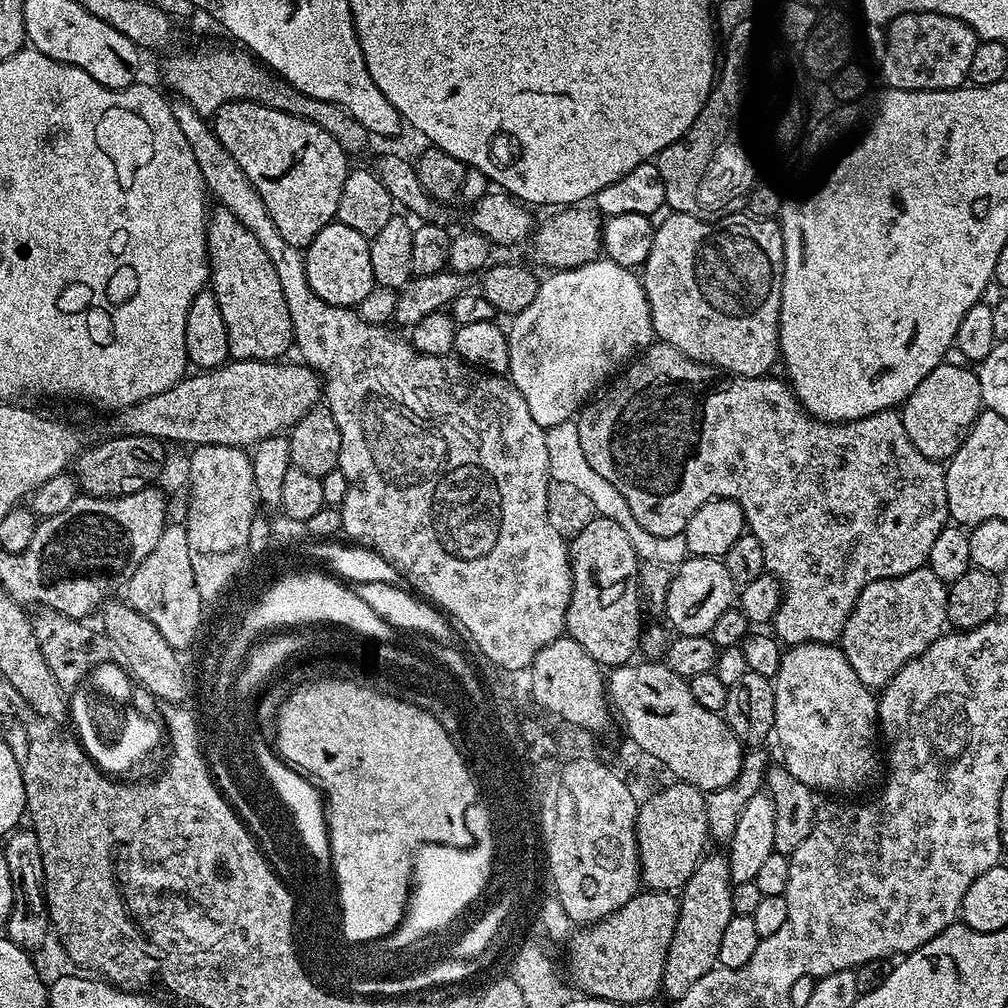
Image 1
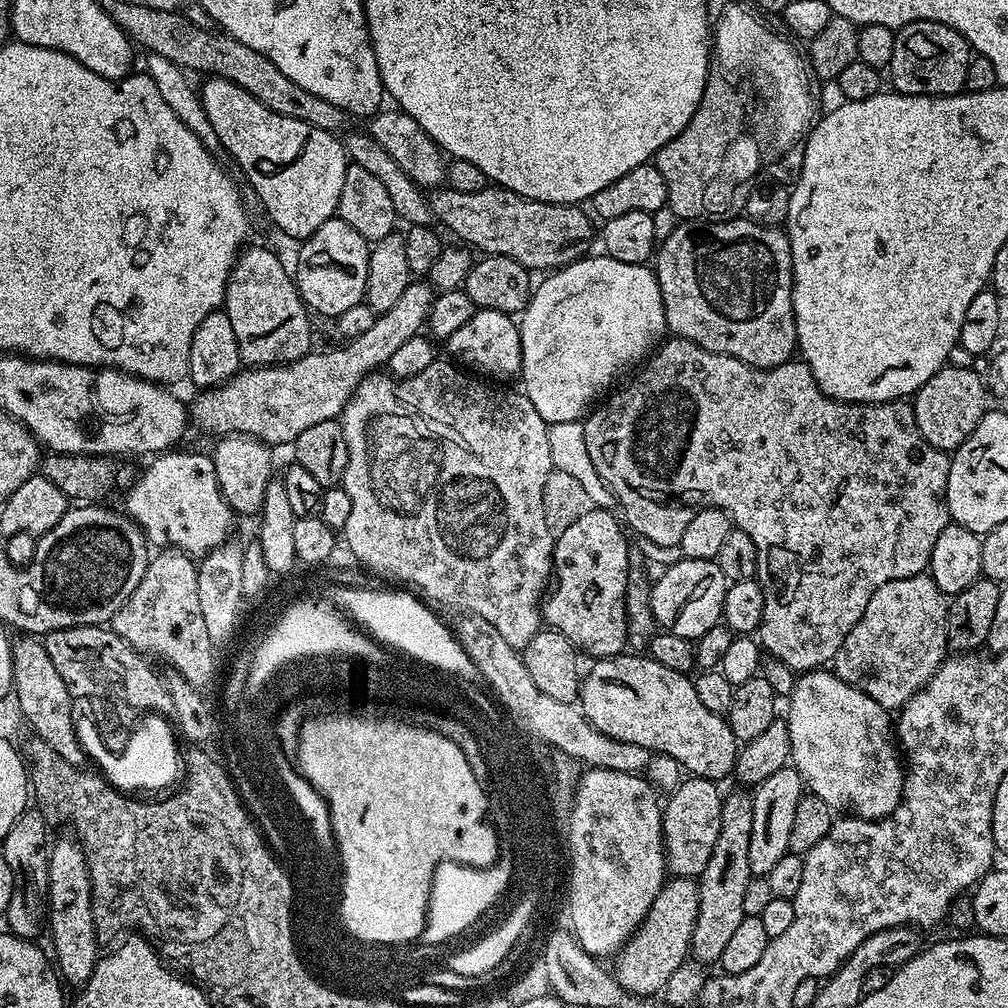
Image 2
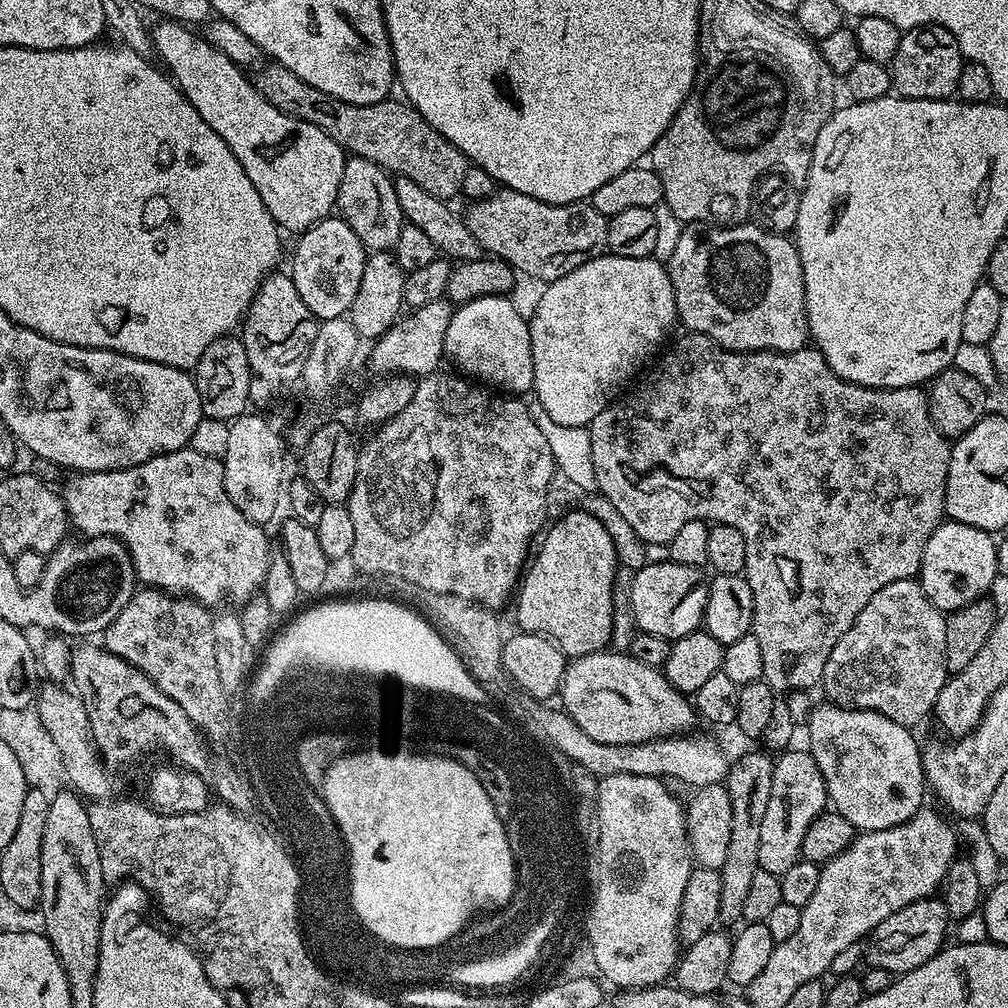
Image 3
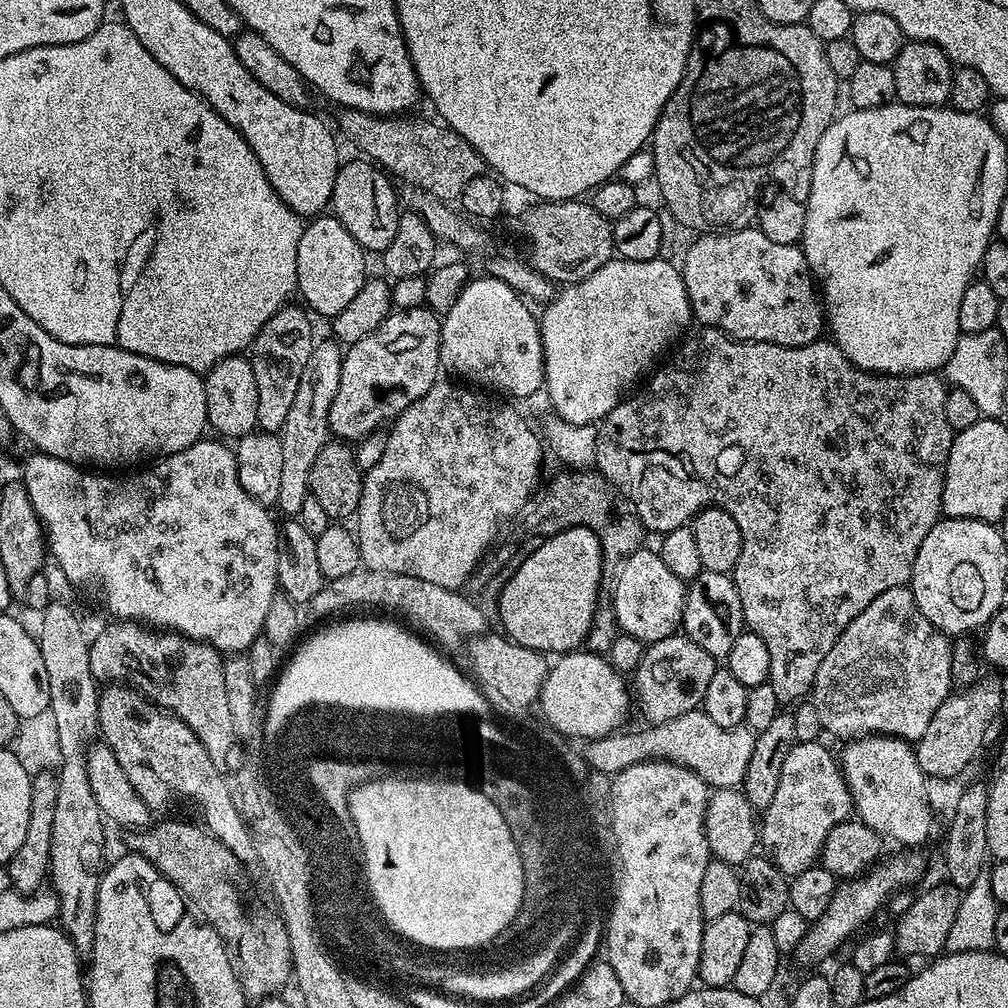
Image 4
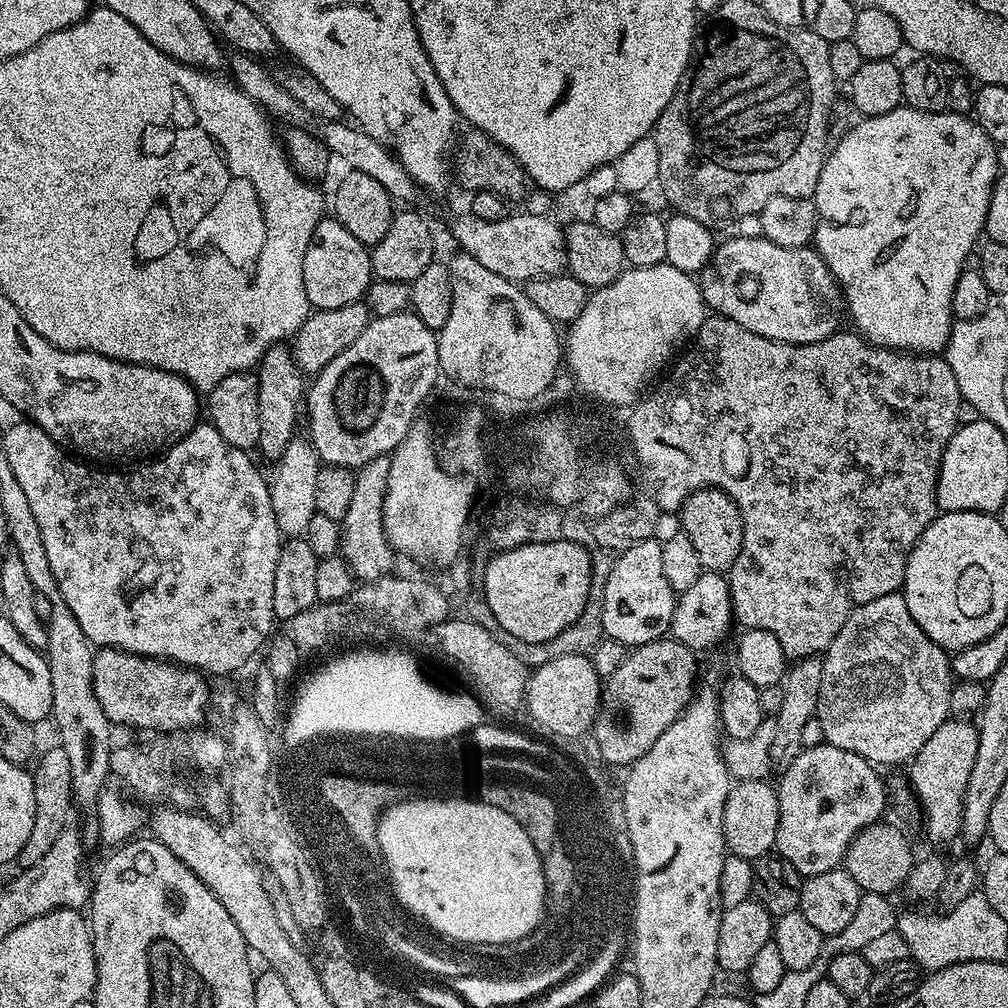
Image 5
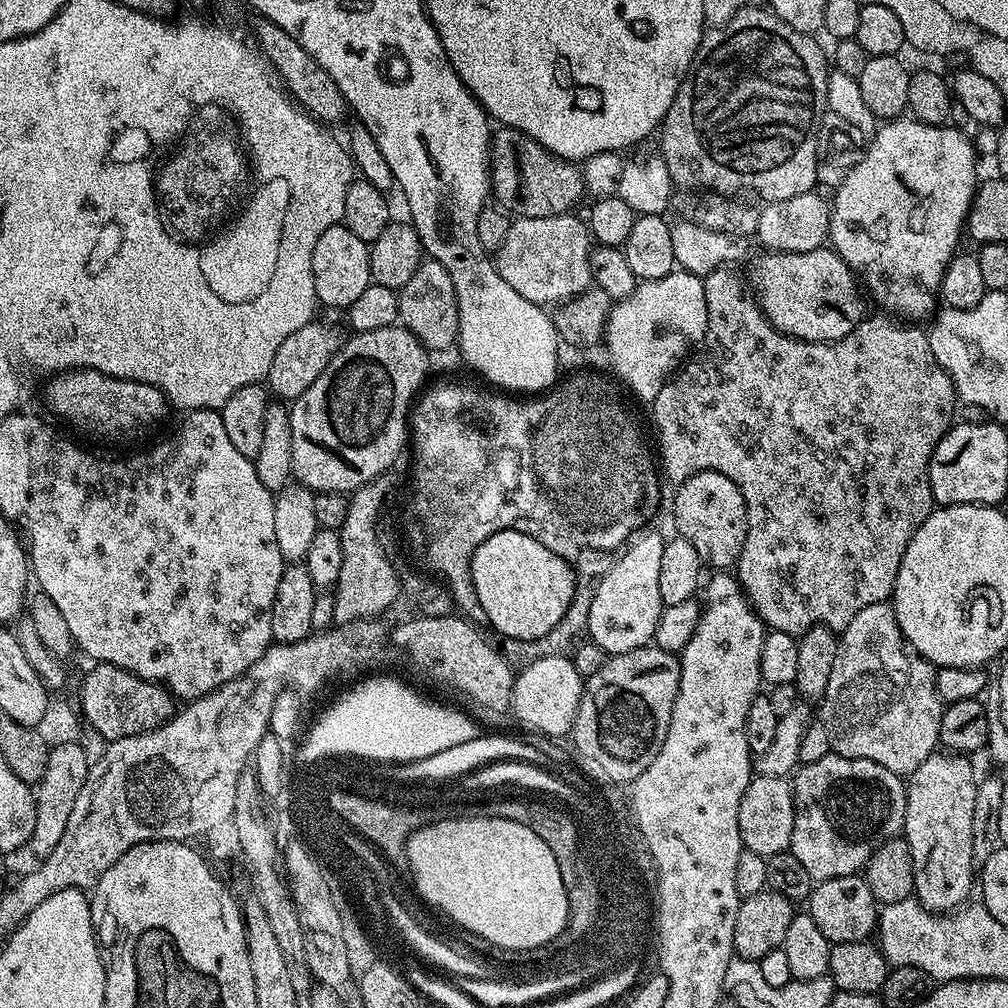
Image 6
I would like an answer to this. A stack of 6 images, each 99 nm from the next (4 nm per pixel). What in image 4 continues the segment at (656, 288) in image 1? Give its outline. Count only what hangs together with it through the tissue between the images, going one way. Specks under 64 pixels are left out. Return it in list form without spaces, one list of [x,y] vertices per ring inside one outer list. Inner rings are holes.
[[[759,227],[720,230],[715,234],[700,234],[684,252],[684,264],[679,265],[692,315],[706,328],[717,328],[733,340],[770,342],[778,346],[806,346],[821,339],[826,328],[826,313],[818,295],[818,284],[808,267],[803,247],[782,242],[770,242]]]

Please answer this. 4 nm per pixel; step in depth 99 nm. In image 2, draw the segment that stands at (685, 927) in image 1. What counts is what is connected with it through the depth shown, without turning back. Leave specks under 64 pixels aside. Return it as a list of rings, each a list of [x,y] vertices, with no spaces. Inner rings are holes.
[[[740,790],[744,792],[732,792],[725,795],[722,799],[722,826],[718,830],[718,842],[714,842],[714,851],[710,854],[710,862],[706,862],[706,870],[702,870],[702,874],[698,877],[700,886],[700,897],[698,898],[698,918],[694,922],[694,934],[692,935],[692,947],[690,949],[690,956],[693,961],[699,962],[705,966],[715,965],[719,961],[722,950],[727,945],[727,942],[734,934],[734,929],[738,927],[742,918],[745,916],[742,910],[742,901],[745,897],[746,886],[749,885],[752,879],[752,871],[750,870],[750,826],[754,822],[754,806],[752,805],[752,792],[748,790]]]

